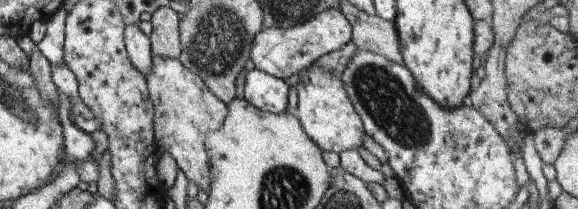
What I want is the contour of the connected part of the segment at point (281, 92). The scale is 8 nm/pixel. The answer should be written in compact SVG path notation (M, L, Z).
M250 70L246 74L244 98L258 109L279 114L288 107L289 86L262 70Z

